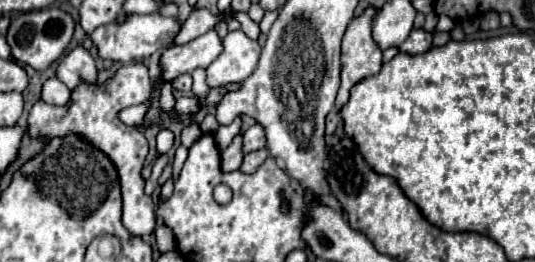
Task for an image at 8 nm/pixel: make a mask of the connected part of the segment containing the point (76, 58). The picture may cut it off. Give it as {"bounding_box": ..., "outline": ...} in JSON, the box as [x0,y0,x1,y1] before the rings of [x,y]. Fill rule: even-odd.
{"bounding_box":[55,46,97,90],"outline":[[[77,46],[75,50],[71,50],[59,62],[59,66],[55,70],[55,76],[69,90],[73,90],[81,82],[95,82],[97,80],[97,68],[95,68],[95,62],[93,62],[91,54],[83,46]]]}

